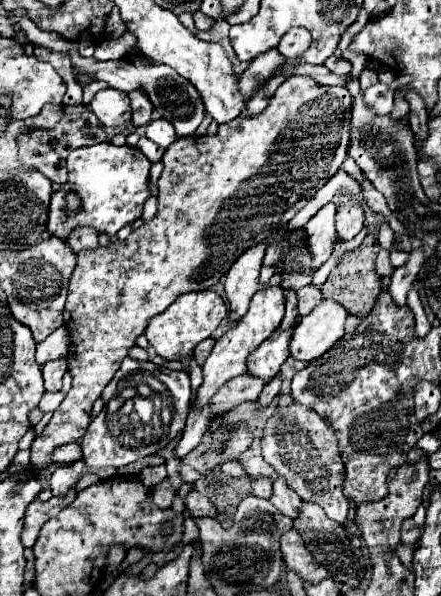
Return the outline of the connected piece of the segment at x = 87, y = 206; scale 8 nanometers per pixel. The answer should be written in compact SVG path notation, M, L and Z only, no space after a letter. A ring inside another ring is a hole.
M104 142L72 150L68 156L68 182L58 192L54 192L50 200L48 232L66 240L74 226L88 224L98 232L106 232L110 238L114 238L120 228L142 216L144 202L150 198L148 172L150 162L140 152L140 148L114 146ZM68 192L78 194L80 198L80 212L74 216L70 216L66 208L64 198Z

